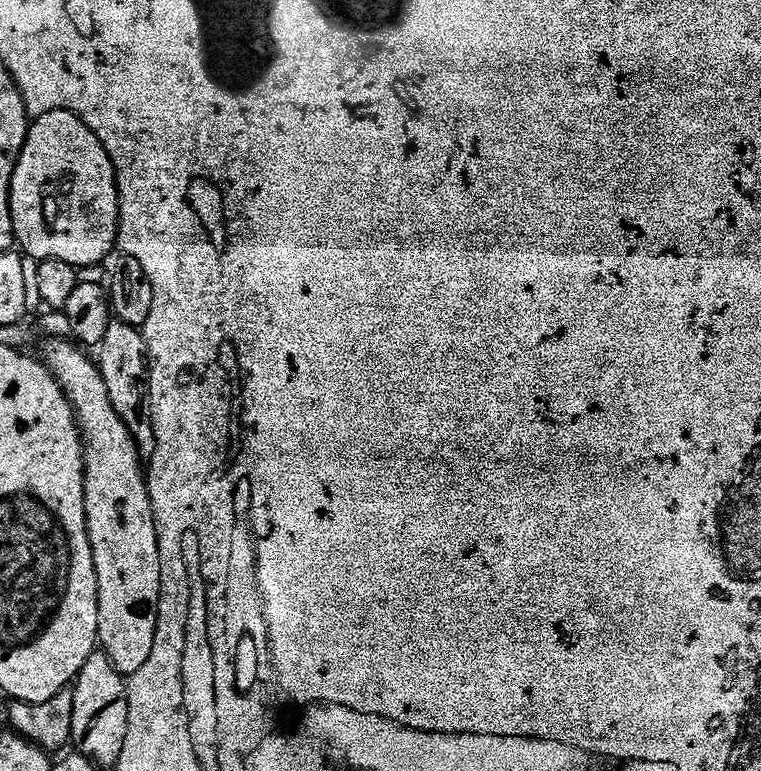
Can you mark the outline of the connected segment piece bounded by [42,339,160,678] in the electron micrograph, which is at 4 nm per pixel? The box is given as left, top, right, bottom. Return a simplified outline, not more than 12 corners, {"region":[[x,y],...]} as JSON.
{"region":[[42,355],[84,442],[98,644],[154,650],[160,551],[142,457],[99,367]]}

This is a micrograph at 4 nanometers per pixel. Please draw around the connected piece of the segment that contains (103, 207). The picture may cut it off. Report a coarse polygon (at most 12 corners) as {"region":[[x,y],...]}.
{"region":[[73,112],[31,121],[19,251],[77,270],[120,232],[118,173]]}

